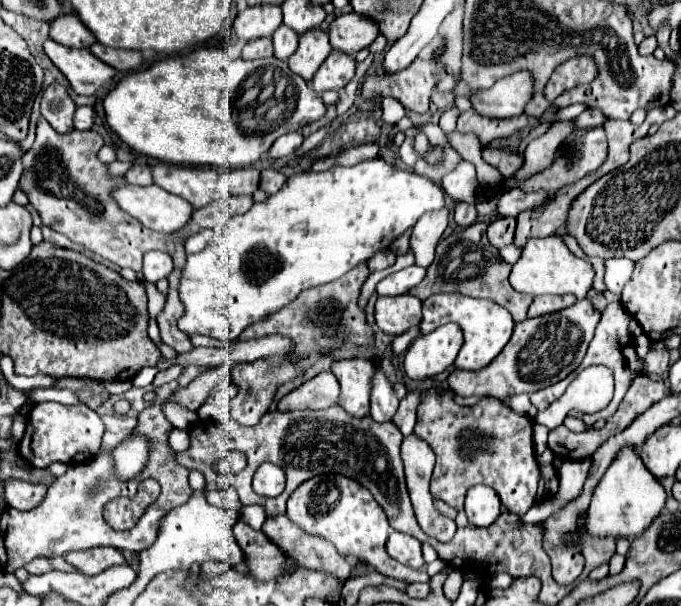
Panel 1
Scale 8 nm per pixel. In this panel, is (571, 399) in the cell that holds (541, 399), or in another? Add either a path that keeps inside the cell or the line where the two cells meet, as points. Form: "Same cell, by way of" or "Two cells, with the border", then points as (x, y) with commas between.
Two cells, with the border (539, 412), (547, 409), (564, 394), (569, 382), (576, 378), (576, 373)

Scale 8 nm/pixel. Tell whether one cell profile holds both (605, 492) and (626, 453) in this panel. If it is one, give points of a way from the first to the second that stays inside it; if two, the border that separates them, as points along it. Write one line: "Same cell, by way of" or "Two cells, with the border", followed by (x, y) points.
Same cell, by way of (614, 473)

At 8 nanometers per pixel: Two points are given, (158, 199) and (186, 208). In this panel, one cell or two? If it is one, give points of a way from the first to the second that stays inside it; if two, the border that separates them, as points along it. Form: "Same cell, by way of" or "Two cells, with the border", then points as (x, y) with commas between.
Same cell, by way of (172, 201)

